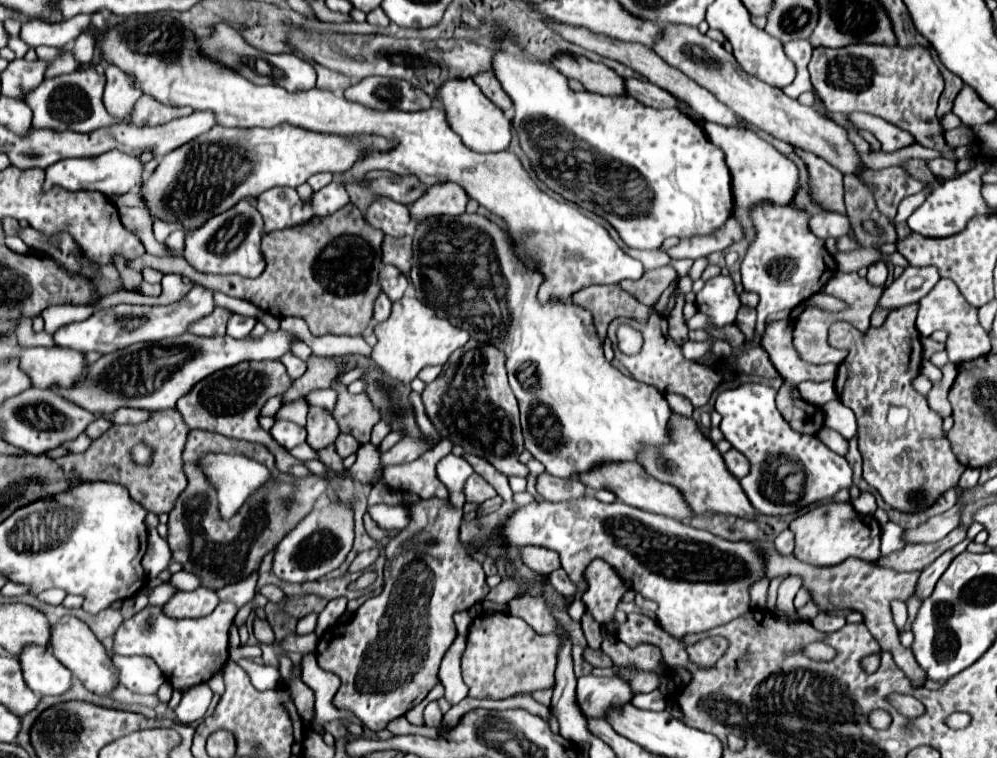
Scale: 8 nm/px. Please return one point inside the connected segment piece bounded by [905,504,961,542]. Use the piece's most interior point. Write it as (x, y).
(938, 527)

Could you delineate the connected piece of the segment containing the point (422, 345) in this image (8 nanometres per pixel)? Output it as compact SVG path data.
M403 296L393 304L391 316L375 326L377 346L373 348L373 362L389 376L409 384L423 366L445 364L445 360L469 340L469 332L449 324L443 316L437 316L429 306L421 304L417 298Z

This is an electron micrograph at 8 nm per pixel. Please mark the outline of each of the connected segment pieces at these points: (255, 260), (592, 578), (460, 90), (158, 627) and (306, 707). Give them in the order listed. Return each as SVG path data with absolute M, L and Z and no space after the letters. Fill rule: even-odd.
M241 200L229 212L217 214L201 228L185 234L185 260L205 274L239 274L245 278L257 278L265 268L265 260L261 256L263 236L265 228L255 204Z
M593 560L584 571L584 577L589 582L589 590L581 600L599 624L611 622L615 606L625 594L625 582L605 560Z
M449 80L439 88L437 98L445 106L453 132L457 132L469 148L473 148L475 152L503 152L509 148L513 138L511 120L505 118L505 114L487 100L487 96L477 88L473 80Z
M223 604L215 608L209 616L193 618L193 620L173 620L163 614L159 606L147 606L137 612L133 618L125 620L115 634L115 654L125 656L149 656L157 662L165 678L177 690L187 690L189 686L197 686L207 682L225 662L227 662L227 640L229 626L237 614L233 604Z
M297 680L291 686L291 694L293 694L293 702L297 706L299 716L305 722L311 722L313 714L315 714L315 694L313 694L313 690L307 684L303 684L301 680Z

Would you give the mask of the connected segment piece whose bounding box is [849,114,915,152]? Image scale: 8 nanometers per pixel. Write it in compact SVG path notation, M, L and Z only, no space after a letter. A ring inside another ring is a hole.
M849 114L851 122L863 130L869 130L875 134L875 138L881 142L881 150L885 152L895 152L903 146L913 144L913 136L909 132L897 128L895 124L889 124L887 120L881 120L879 116L869 116L869 114Z

